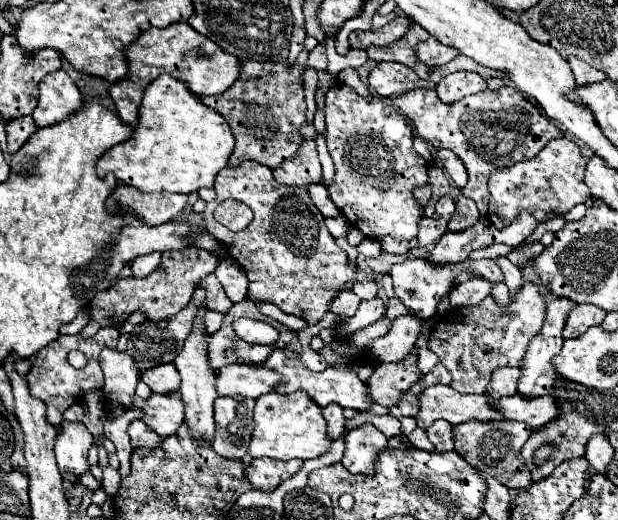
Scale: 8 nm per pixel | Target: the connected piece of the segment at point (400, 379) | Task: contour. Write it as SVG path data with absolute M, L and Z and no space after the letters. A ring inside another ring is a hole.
M412 349L406 359L398 363L382 363L374 369L372 377L368 379L370 395L376 403L384 407L392 407L396 405L400 391L406 391L408 385L412 385L422 376L423 374L416 367L416 349Z

